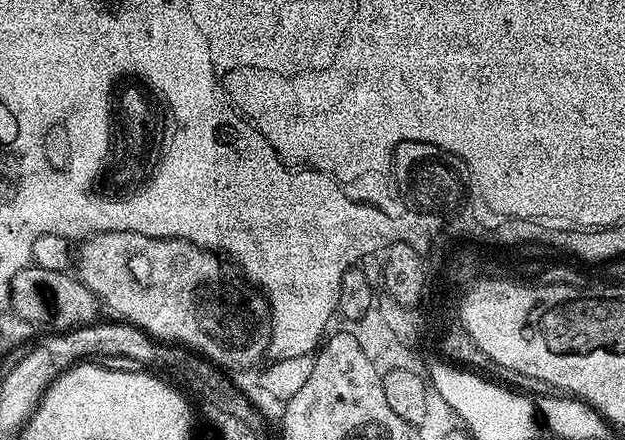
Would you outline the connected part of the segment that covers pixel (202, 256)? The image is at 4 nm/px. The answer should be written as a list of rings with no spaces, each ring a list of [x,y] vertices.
[[[113,231],[112,233],[92,233],[90,237],[80,240],[77,245],[77,252],[73,257],[73,269],[80,281],[93,295],[99,298],[104,306],[112,309],[114,316],[118,320],[126,321],[129,325],[135,325],[138,329],[144,329],[149,336],[160,341],[182,345],[204,357],[208,361],[222,367],[224,370],[247,369],[250,365],[255,365],[259,360],[264,360],[267,352],[269,340],[269,310],[267,299],[252,287],[230,264],[223,265],[224,258],[220,254],[203,249],[199,245],[194,245],[188,241],[183,241],[180,237],[150,237],[140,233],[130,233],[129,231]]]

